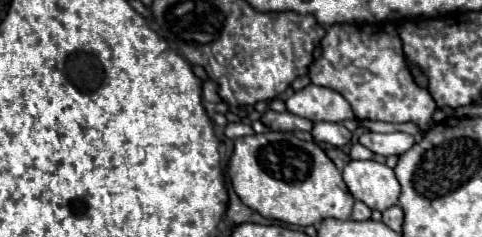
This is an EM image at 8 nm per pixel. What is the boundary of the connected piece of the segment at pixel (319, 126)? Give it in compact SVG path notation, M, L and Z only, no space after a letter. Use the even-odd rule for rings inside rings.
M317 122L311 134L315 142L325 142L337 148L343 148L351 140L351 132L343 124L335 124L335 122Z

